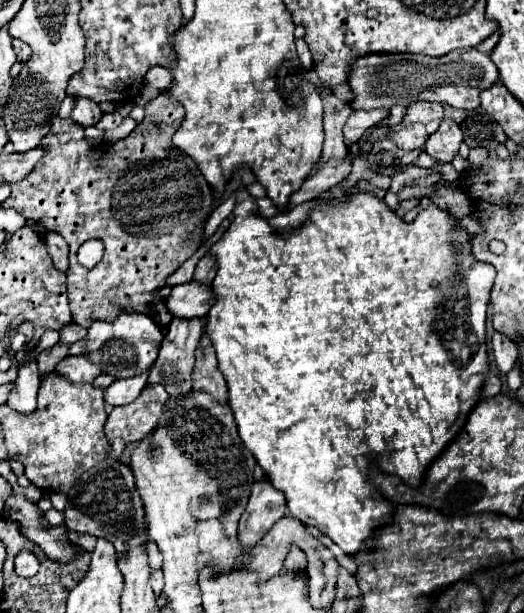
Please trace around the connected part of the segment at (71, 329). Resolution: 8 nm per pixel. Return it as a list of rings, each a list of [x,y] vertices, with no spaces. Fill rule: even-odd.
[[[70,324],[70,326],[66,326],[62,332],[60,332],[60,342],[64,342],[64,344],[74,344],[74,342],[78,342],[78,340],[84,340],[86,338],[86,328],[82,328],[82,326],[78,326],[78,324]]]

